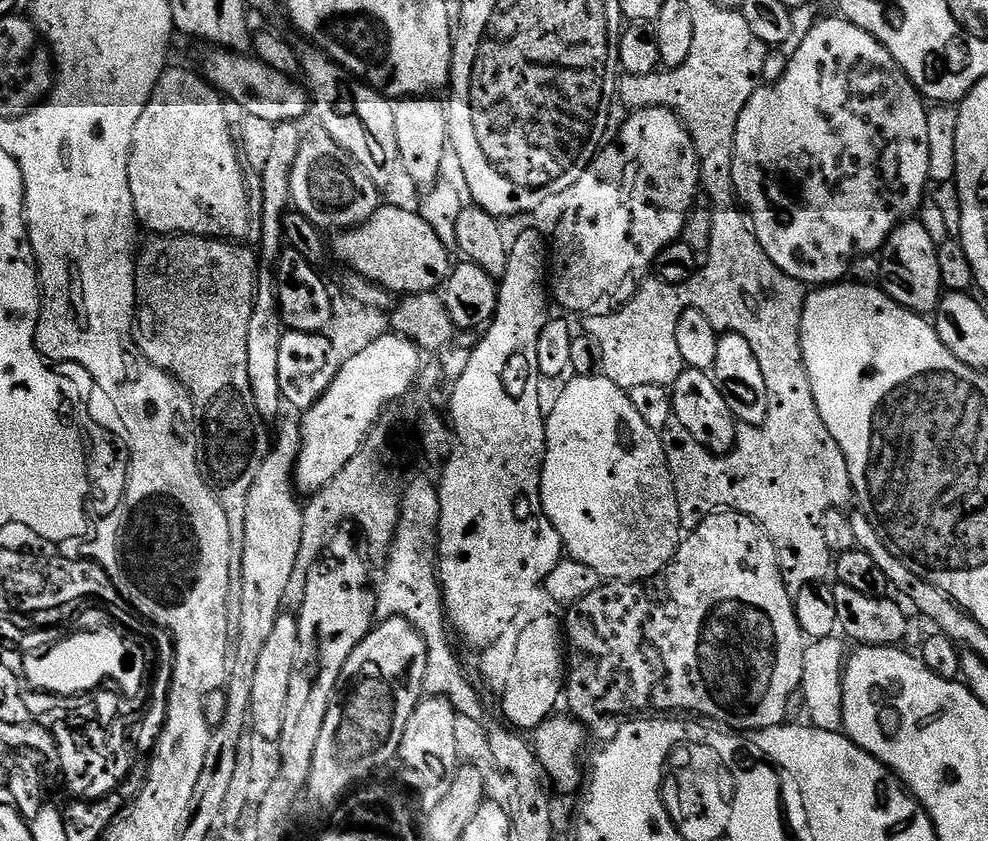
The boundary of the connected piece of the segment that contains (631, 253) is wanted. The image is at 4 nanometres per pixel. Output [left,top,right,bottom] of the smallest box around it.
[550,108,701,317]

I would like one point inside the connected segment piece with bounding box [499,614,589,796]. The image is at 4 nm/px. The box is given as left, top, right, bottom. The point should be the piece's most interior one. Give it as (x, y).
(536, 681)

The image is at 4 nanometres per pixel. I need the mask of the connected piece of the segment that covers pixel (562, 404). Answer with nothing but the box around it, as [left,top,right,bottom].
[540,374,682,582]

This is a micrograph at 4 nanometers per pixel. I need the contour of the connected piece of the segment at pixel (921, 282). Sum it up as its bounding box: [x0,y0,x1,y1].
[878,218,942,313]

